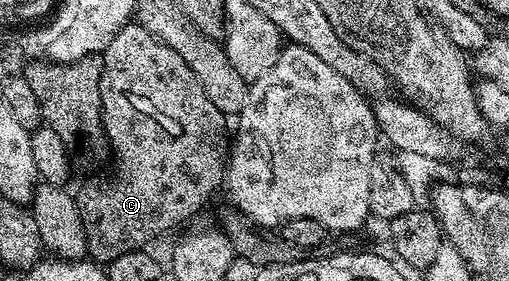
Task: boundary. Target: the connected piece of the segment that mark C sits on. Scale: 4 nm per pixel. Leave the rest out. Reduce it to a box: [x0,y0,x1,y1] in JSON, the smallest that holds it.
[74,22,230,265]

